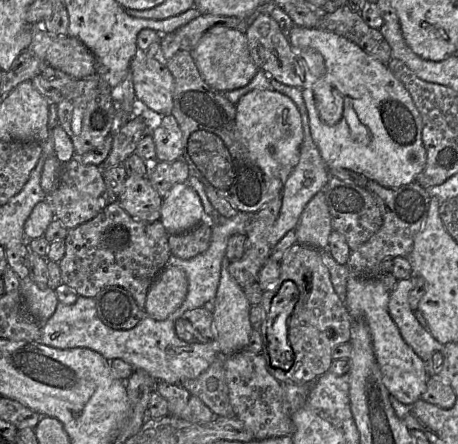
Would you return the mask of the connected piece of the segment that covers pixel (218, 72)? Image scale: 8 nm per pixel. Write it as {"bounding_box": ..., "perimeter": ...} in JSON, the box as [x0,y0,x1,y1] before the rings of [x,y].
{"bounding_box":[191,30,259,92],"perimeter":[[[237,30],[207,33],[191,54],[204,81],[217,92],[247,86],[259,70],[251,58],[246,35]]]}

